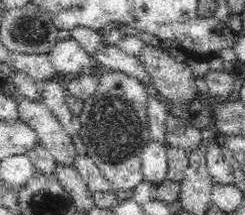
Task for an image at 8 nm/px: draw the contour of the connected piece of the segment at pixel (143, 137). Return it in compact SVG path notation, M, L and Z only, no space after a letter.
M124 72L104 73L99 77L98 89L83 101L79 115L80 138L87 147L88 157L94 160L103 176L112 184L114 192L132 190L144 179L141 156L150 143L147 101L150 94L140 80Z

